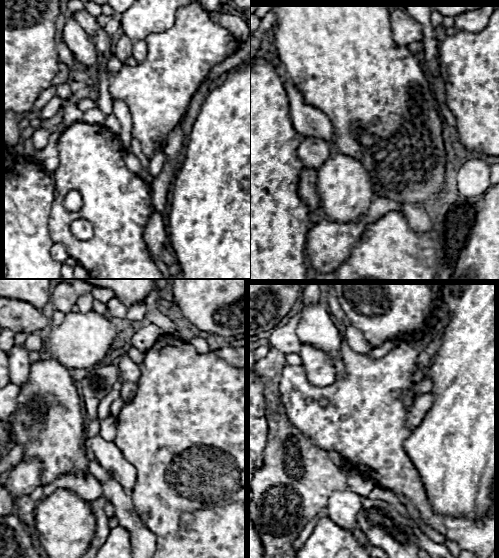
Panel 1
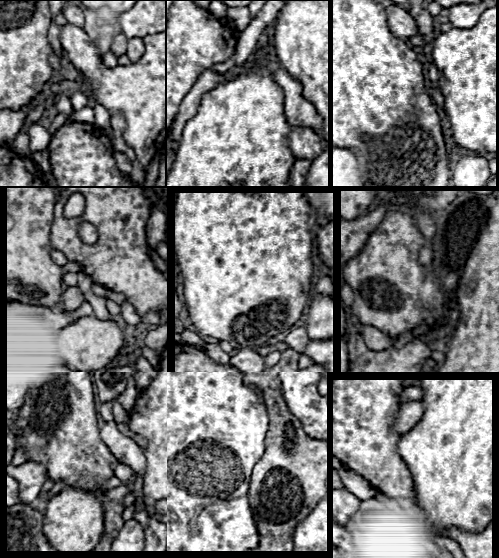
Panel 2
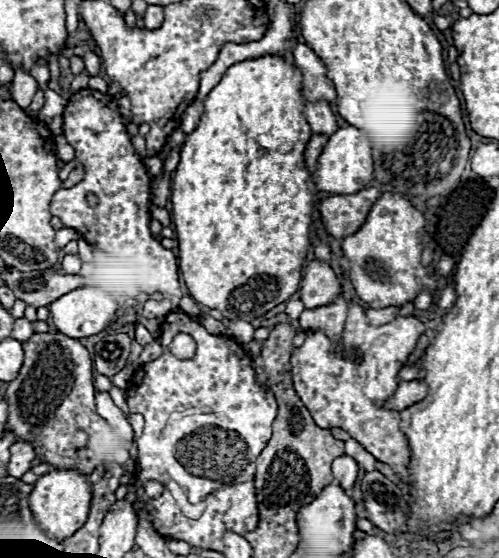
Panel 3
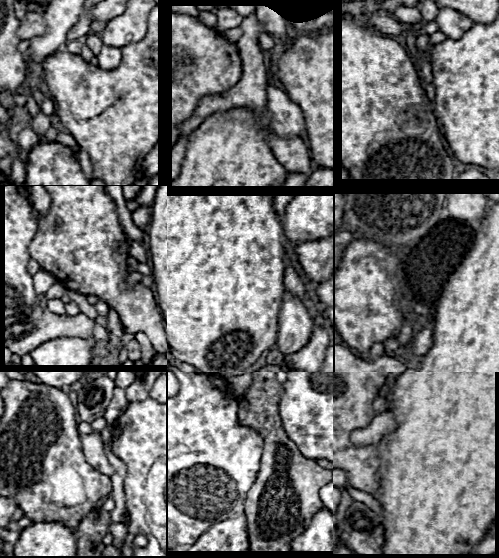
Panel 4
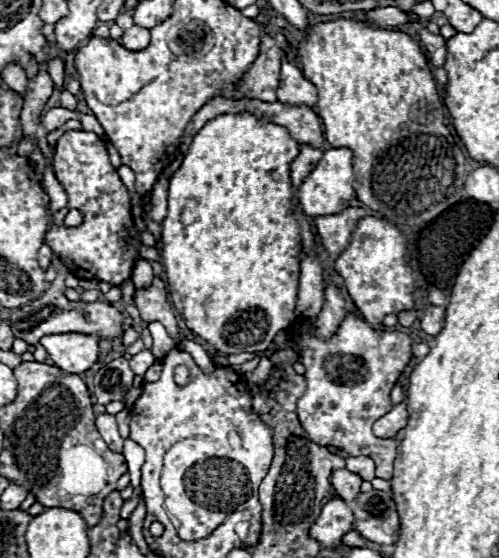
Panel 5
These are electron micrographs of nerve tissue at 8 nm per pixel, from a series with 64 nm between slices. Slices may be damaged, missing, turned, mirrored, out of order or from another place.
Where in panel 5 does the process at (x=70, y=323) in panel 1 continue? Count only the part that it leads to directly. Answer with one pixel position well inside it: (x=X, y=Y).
(x=75, y=353)

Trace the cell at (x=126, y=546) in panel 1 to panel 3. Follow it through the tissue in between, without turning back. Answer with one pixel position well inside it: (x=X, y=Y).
(x=117, y=536)

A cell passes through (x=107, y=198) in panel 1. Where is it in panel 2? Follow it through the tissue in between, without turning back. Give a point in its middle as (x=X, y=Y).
(x=81, y=156)

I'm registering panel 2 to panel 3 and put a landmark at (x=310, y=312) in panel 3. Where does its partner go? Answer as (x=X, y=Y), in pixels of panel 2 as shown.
(x=313, y=341)

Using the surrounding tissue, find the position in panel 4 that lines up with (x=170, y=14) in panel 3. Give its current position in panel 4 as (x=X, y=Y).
(x=126, y=58)

